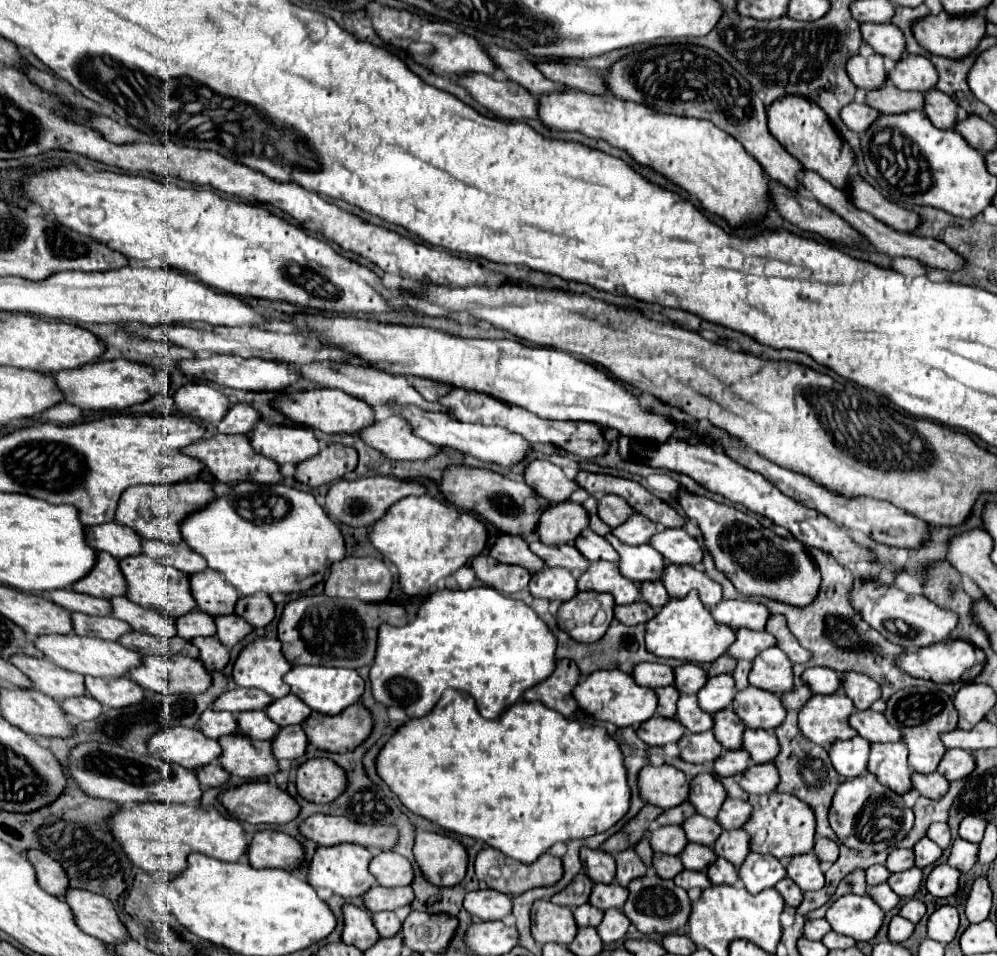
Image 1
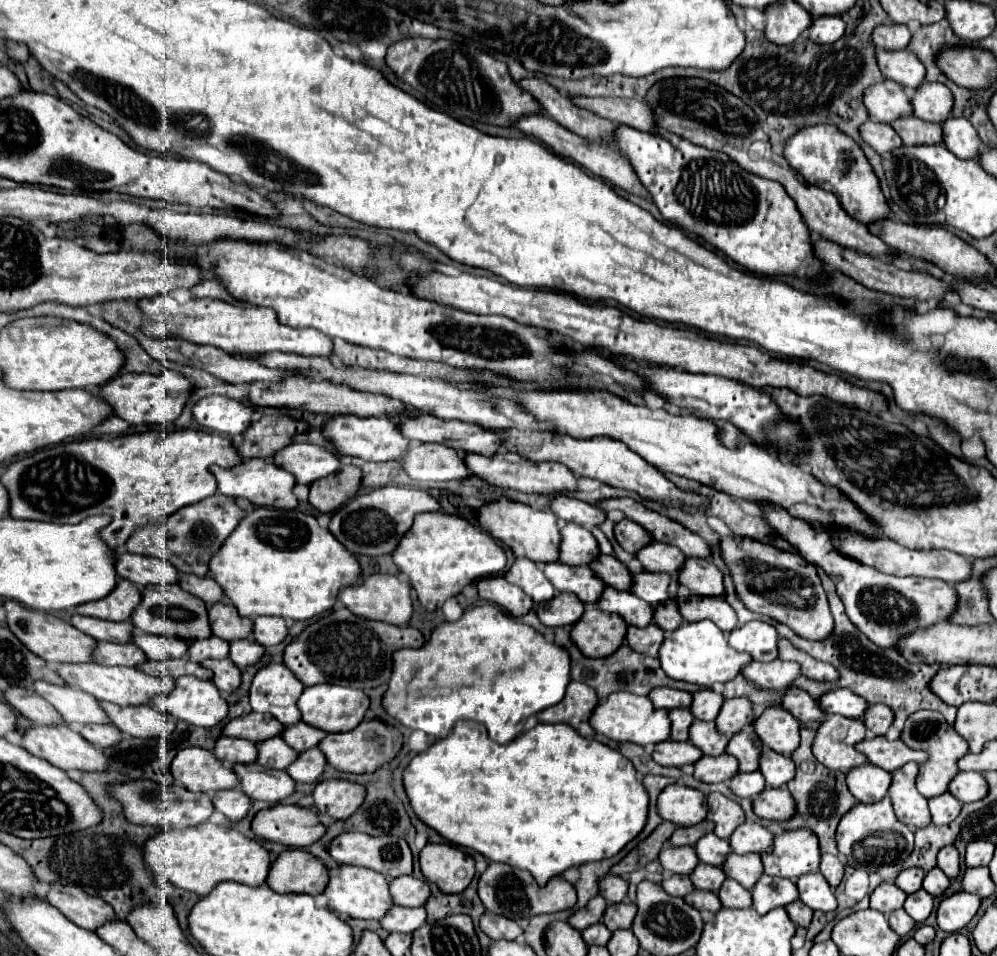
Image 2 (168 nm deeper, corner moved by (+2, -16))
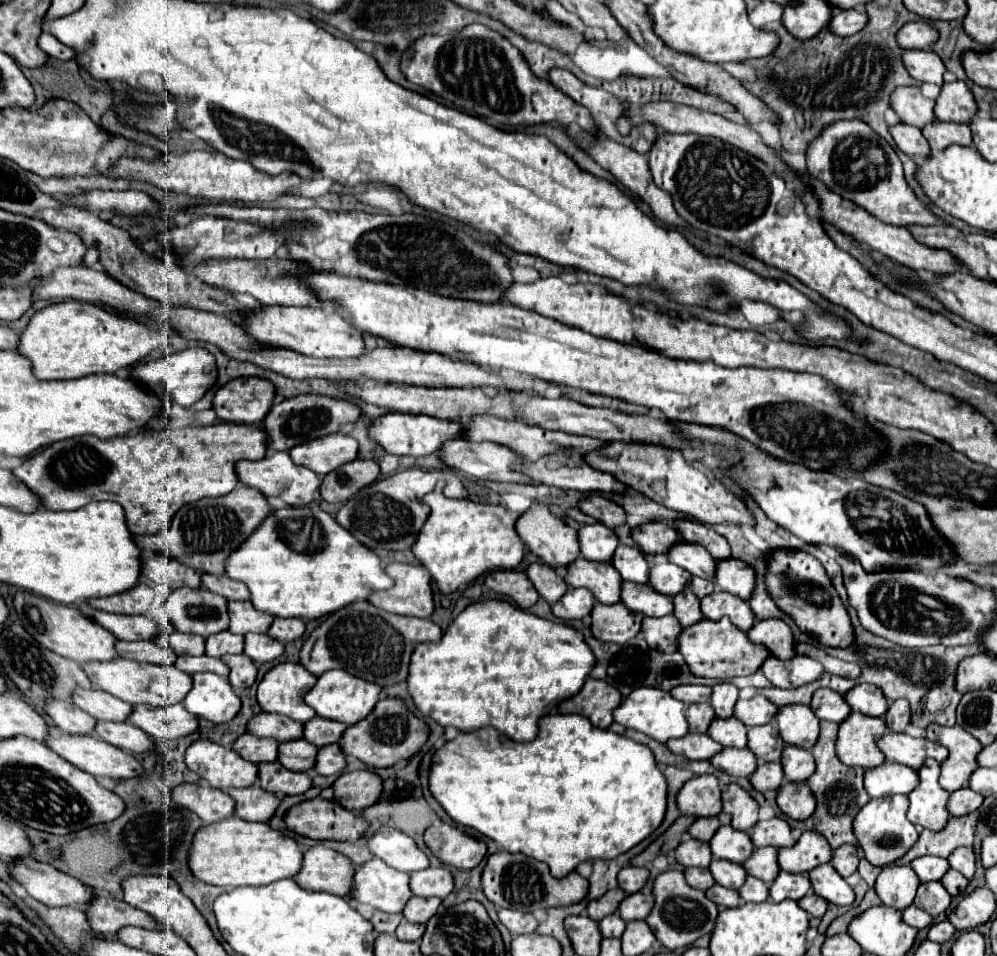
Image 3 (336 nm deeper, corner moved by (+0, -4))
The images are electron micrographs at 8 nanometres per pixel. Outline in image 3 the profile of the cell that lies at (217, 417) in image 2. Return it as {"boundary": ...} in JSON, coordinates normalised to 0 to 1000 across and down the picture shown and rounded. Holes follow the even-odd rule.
{"boundary":[[[236,395],[222,404],[214,416],[220,439],[260,444],[274,425],[276,406],[262,395]]]}

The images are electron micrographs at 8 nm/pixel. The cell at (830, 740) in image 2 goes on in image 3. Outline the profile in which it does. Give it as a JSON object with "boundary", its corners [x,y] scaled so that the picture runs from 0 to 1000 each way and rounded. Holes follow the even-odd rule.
{"boundary":[[[854,745],[846,757],[842,757],[838,787],[842,795],[850,801],[878,803],[888,797],[886,787],[880,782],[878,774],[886,770],[890,764],[886,751],[866,749],[862,745]]]}

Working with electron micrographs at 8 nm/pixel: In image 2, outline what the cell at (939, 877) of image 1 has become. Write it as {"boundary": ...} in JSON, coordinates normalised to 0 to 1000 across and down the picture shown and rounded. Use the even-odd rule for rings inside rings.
{"boundary":[[[960,933],[956,937],[950,937],[940,952],[942,971],[952,977],[958,977],[976,962],[976,958],[982,954],[982,948],[984,939],[972,933]]]}

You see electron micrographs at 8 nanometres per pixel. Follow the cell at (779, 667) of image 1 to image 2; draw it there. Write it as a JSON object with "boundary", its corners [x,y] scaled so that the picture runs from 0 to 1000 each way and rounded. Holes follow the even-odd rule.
{"boundary":[[[791,720],[787,730],[785,730],[785,741],[789,741],[801,755],[825,755],[827,745],[823,743],[821,734],[813,730],[807,722],[801,720]]]}

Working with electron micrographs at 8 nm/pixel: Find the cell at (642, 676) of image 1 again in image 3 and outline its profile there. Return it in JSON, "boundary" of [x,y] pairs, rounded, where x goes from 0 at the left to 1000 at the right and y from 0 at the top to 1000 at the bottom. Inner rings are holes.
{"boundary":[[[681,715],[673,720],[673,728],[687,736],[697,736],[697,734],[709,734],[713,728],[713,720],[705,715]]]}

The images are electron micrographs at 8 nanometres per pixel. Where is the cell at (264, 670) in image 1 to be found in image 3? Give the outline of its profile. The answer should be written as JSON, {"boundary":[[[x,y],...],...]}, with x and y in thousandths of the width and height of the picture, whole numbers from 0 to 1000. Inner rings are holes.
{"boundary":[[[276,695],[258,718],[258,734],[268,745],[278,745],[306,757],[316,745],[306,736],[306,726],[318,713],[318,707],[302,695]]]}

